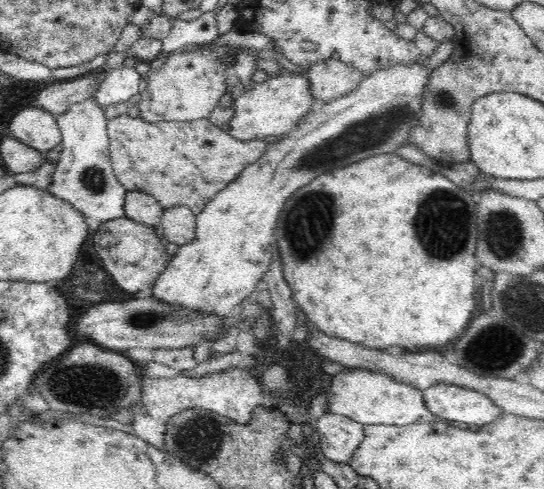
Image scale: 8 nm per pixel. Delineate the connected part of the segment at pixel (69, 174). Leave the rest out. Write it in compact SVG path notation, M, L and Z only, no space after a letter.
M93 91L93 95L80 103L71 105L68 111L56 118L62 136L62 152L52 179L52 184L47 188L50 194L57 198L64 199L70 203L77 211L80 211L85 222L91 231L96 231L101 223L125 217L125 197L127 189L124 188L117 179L110 156L110 139L107 132L107 117L105 111L98 106Z

